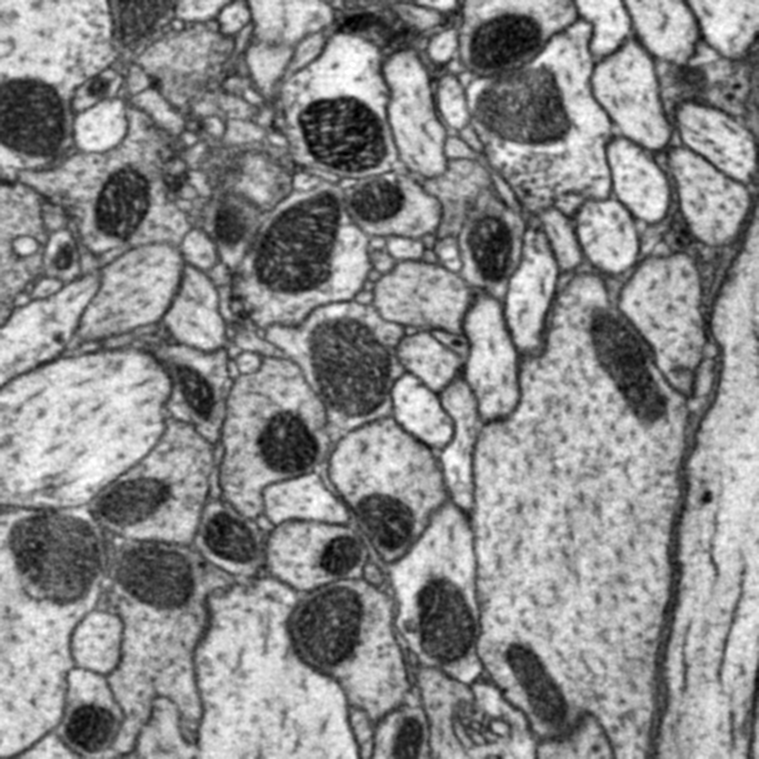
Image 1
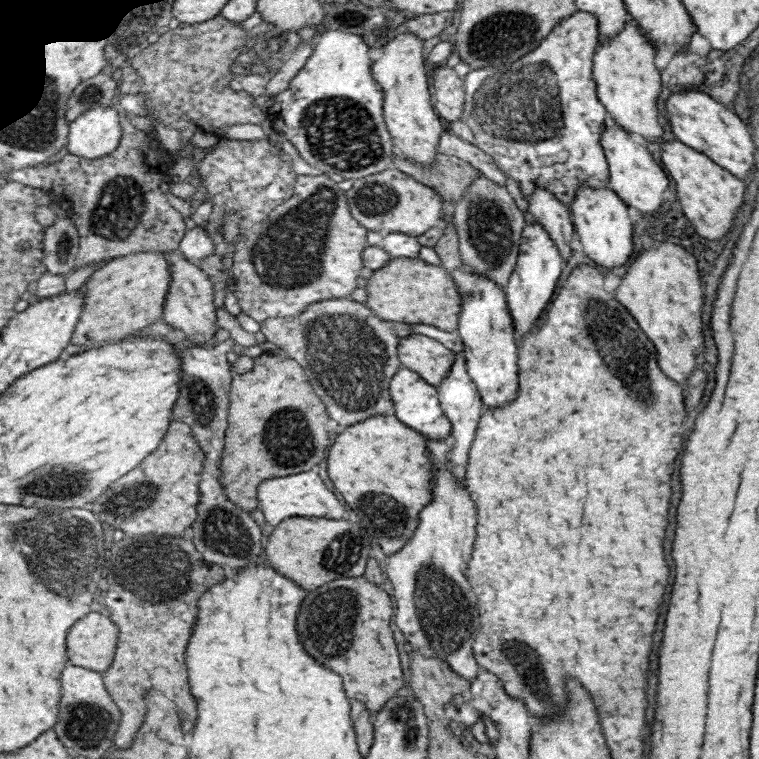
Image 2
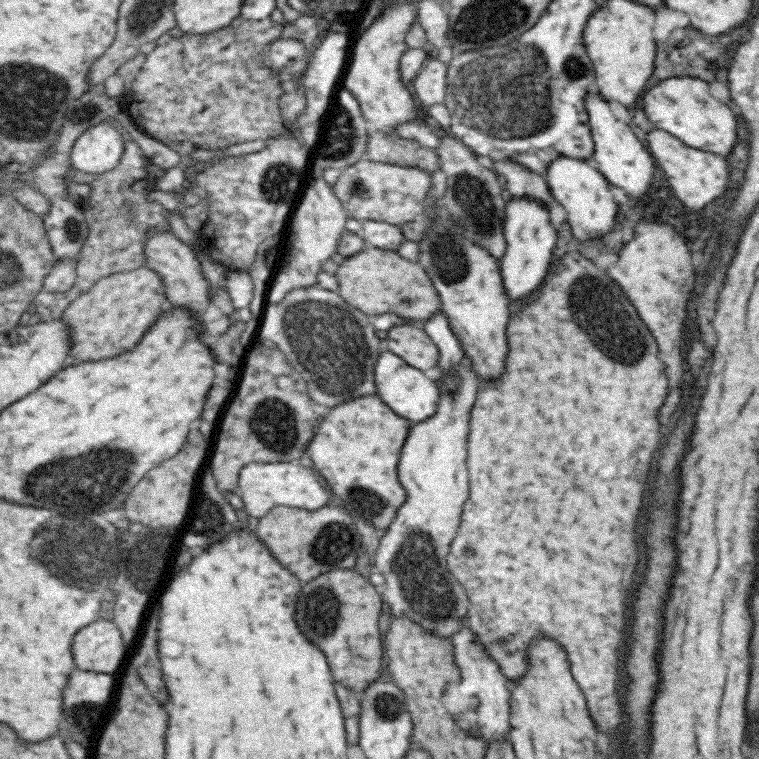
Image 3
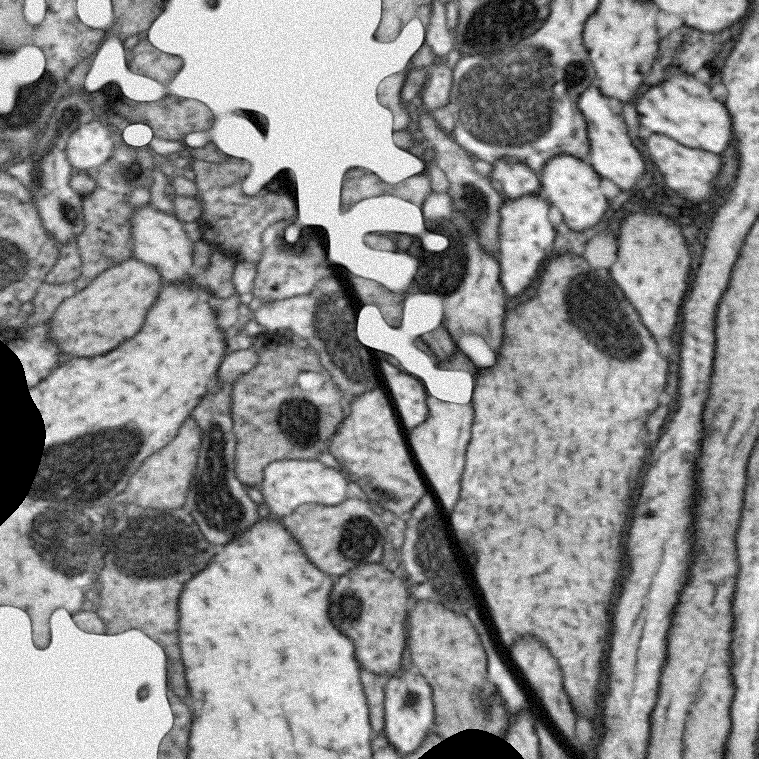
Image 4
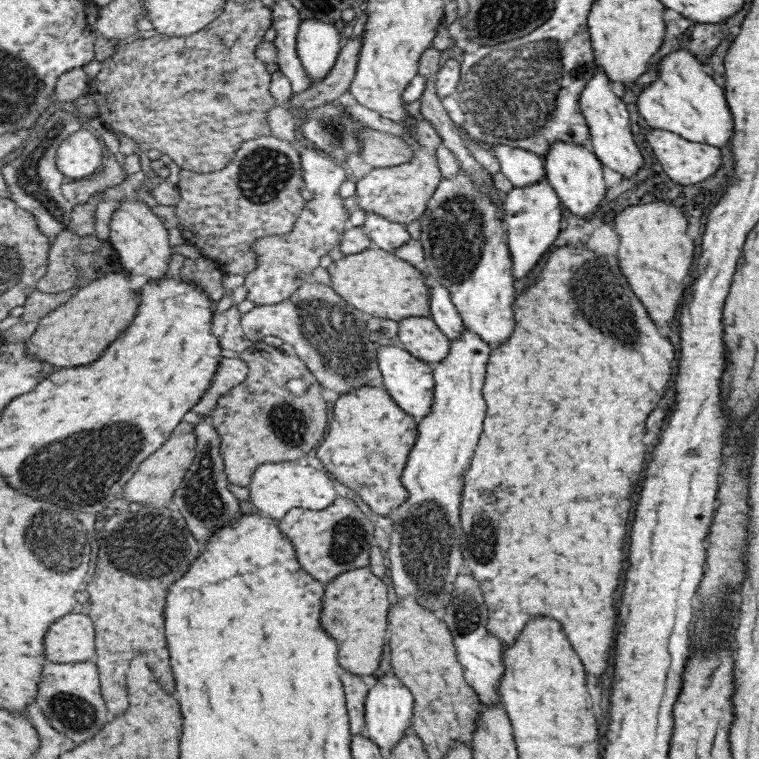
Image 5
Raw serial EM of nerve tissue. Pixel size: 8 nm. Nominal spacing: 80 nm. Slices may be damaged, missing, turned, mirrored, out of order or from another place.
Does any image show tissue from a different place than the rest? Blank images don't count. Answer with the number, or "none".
none

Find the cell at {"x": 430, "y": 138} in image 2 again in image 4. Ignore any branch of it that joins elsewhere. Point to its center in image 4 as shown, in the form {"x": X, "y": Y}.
{"x": 399, "y": 11}

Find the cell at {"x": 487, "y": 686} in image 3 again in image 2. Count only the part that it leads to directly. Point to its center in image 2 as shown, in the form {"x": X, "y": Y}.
{"x": 511, "y": 719}

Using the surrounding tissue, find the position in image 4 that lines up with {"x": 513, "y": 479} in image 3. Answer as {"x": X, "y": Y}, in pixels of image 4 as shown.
{"x": 509, "y": 488}

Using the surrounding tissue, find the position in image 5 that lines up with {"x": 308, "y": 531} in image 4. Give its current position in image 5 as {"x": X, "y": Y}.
{"x": 297, "y": 537}

